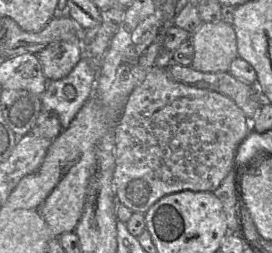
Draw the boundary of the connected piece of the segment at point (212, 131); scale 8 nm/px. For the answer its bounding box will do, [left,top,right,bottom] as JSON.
[113,66,253,215]

